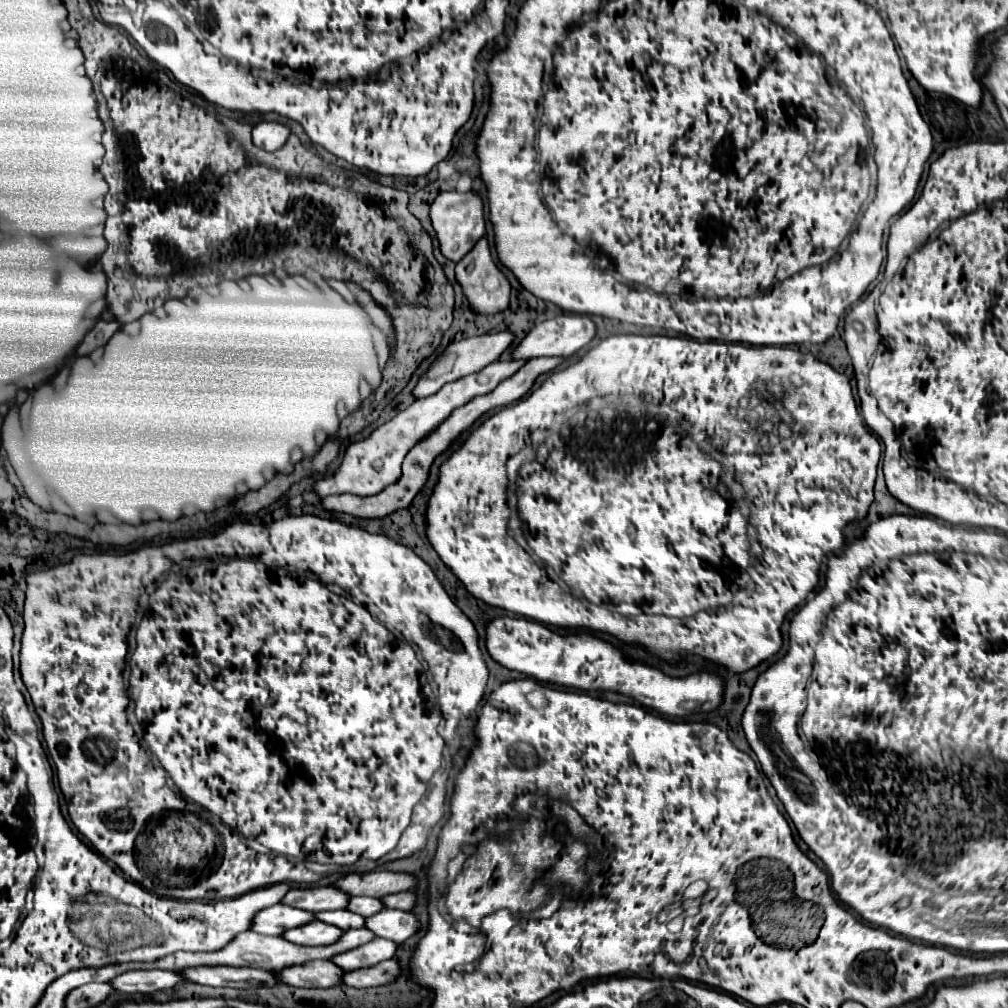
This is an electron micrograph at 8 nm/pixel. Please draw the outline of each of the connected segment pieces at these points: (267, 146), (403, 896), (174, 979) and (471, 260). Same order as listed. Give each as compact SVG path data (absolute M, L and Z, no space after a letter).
M261 122L253 128L253 144L257 148L263 148L265 152L275 152L283 148L289 136L291 136L291 130L277 122Z
M401 892L401 894L389 894L383 898L383 904L391 904L391 908L397 910L413 910L417 906L417 894L415 892Z
M133 970L133 972L127 972L127 974L121 974L119 978L115 978L115 984L117 986L117 992L125 992L125 994L153 994L153 992L159 992L159 990L167 990L167 988L175 988L177 984L183 984L187 982L179 972L169 972L169 970Z
M483 236L473 250L463 256L463 260L457 262L455 266L455 274L457 274L457 282L465 288L465 296L471 304L471 308L479 314L495 314L495 312L503 312L509 306L509 294L511 294L511 286L507 276L497 268L497 264L493 262L493 256L489 252L489 240L487 236Z

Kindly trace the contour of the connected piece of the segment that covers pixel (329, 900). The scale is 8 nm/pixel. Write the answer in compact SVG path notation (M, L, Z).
M313 886L313 888L291 888L285 894L283 902L317 914L323 910L345 910L349 906L349 900L351 896L337 886Z

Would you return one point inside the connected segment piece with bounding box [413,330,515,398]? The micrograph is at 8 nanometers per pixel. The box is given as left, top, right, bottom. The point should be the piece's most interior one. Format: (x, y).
(461, 358)

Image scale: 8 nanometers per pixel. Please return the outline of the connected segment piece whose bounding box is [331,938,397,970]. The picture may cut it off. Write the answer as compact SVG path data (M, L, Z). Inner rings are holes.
M377 938L375 942L369 942L365 946L349 950L347 954L339 954L339 958L331 958L331 962L341 966L343 970L357 970L363 966L375 966L383 960L389 960L395 956L395 952L397 952L395 942L387 942L383 938Z

